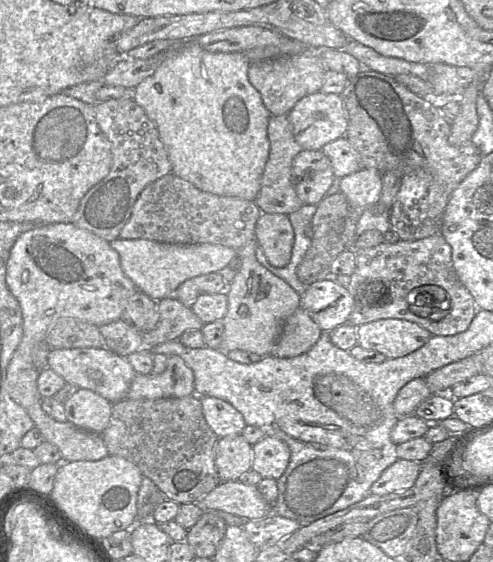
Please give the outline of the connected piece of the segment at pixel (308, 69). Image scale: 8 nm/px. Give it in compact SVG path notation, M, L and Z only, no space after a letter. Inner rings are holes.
M317 50L298 55L253 62L248 69L248 80L259 92L265 108L272 116L287 114L303 97L318 92L324 82L326 67Z

